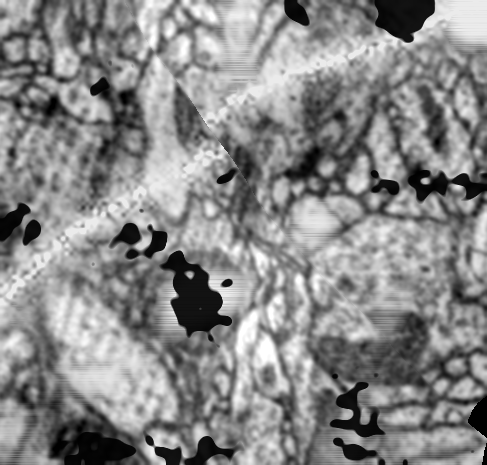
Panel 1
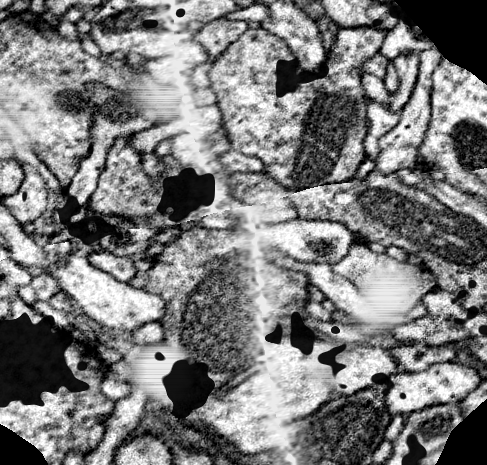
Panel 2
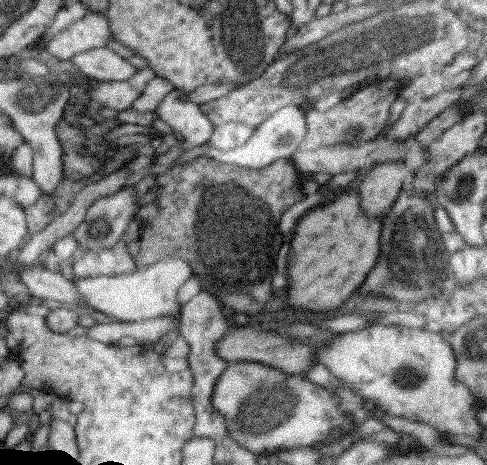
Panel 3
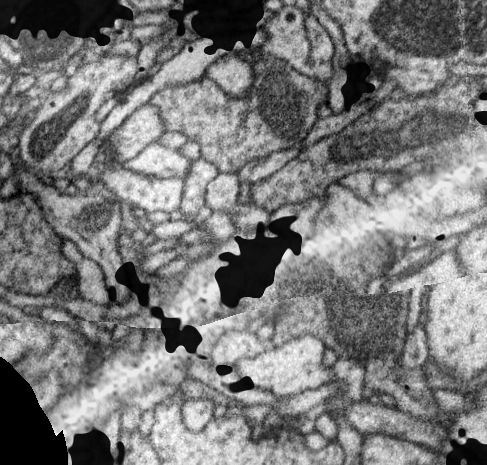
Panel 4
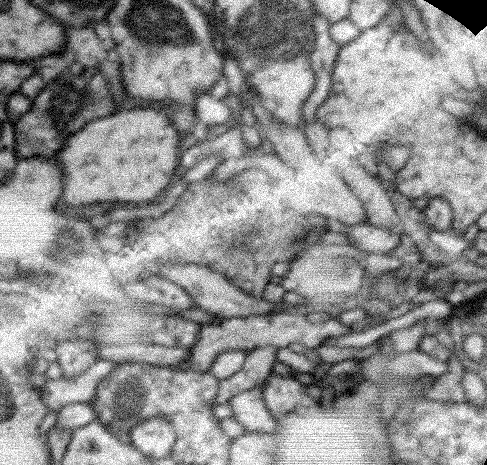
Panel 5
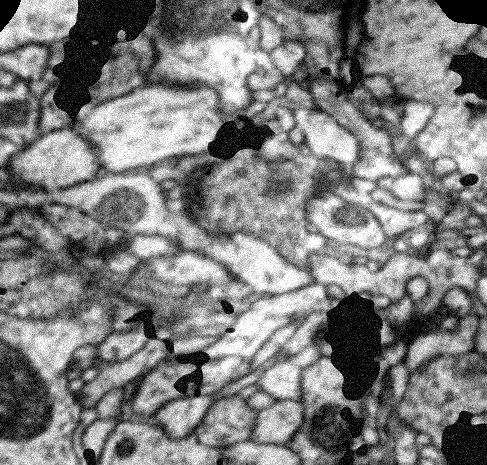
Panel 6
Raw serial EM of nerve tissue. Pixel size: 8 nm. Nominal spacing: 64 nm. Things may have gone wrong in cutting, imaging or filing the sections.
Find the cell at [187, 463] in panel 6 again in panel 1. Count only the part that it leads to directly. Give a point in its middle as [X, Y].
[405, 418]

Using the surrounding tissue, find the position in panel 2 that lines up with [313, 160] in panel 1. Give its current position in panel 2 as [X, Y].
[143, 129]

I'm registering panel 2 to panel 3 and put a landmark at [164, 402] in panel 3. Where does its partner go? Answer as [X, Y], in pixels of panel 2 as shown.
[76, 414]

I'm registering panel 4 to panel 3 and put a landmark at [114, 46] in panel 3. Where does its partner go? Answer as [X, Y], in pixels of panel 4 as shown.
[156, 141]

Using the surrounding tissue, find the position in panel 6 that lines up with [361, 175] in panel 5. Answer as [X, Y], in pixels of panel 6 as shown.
[380, 135]

